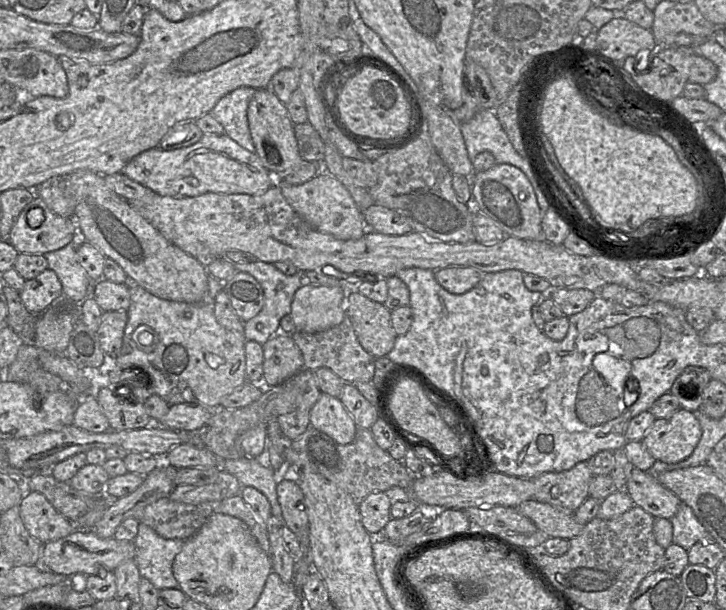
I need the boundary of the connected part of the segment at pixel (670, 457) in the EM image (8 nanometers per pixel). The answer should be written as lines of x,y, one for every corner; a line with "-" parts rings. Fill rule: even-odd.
679,409
665,418
656,418
642,443
658,461
674,464
689,457
702,436
696,413

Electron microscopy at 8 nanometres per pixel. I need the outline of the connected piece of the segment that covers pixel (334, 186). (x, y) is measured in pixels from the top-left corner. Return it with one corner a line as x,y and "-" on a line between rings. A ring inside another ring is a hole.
321,171
301,185
278,181
282,195
295,212
314,229
330,234
340,240
355,240
366,232
363,214
346,187
334,176

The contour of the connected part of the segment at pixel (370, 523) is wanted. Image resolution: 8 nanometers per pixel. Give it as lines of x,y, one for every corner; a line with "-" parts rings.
372,492
359,504
362,524
370,535
380,535
391,519
393,495
390,492

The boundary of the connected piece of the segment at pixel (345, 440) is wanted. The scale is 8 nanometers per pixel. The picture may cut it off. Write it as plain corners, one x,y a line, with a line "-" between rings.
326,393
312,407
310,424
342,445
350,444
358,429
340,398

